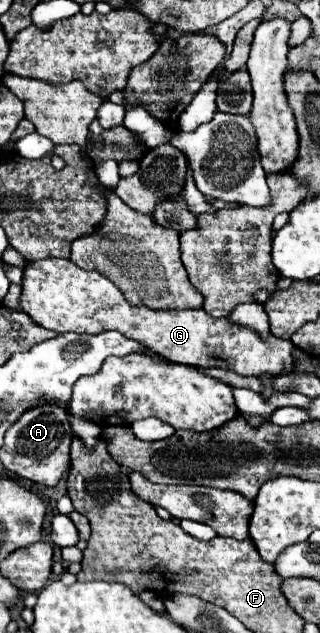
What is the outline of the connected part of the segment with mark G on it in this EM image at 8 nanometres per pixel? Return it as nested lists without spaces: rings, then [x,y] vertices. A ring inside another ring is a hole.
[[[44,258],[26,264],[20,306],[36,324],[48,330],[78,334],[118,330],[120,334],[146,344],[152,352],[170,362],[228,368],[242,376],[258,376],[264,372],[286,374],[292,370],[290,350],[294,344],[290,340],[276,336],[264,340],[254,330],[228,324],[226,318],[212,318],[204,310],[156,312],[150,308],[146,310],[146,306],[130,306],[124,294],[108,278],[98,272],[82,270],[64,258]]]

